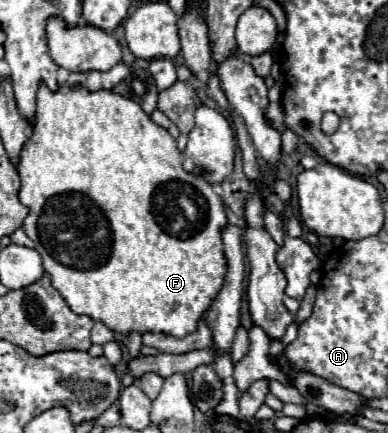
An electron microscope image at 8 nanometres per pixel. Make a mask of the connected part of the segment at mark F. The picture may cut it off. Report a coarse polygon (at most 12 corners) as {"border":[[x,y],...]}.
{"border":[[42,84],[24,232],[76,314],[184,338],[220,194],[128,98]]}

